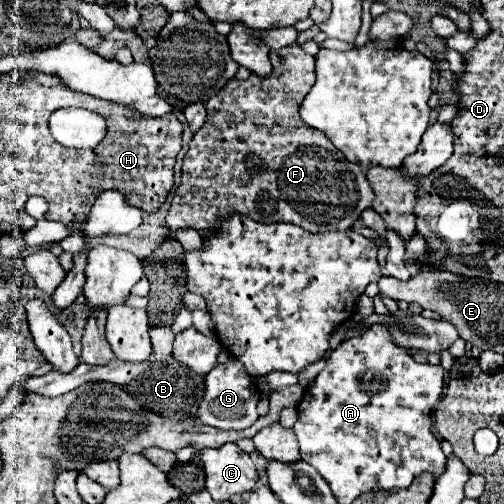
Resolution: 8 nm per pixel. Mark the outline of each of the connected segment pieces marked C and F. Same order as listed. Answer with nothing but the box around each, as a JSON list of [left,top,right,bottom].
[[201,444,255,500],[167,44,373,236]]

